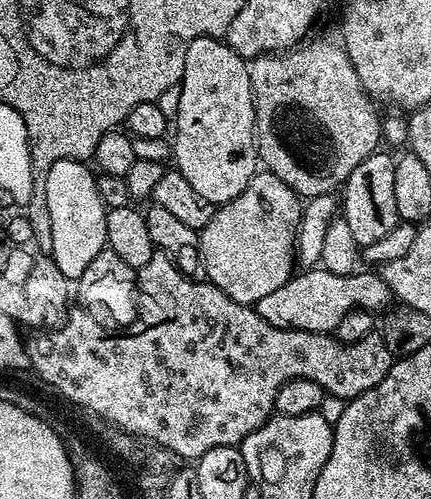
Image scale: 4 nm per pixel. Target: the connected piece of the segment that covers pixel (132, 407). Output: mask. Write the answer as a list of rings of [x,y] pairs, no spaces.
[[[154,252],[152,259],[148,259],[148,263],[144,263],[144,267],[137,269],[136,276],[138,278],[139,296],[138,318],[130,324],[128,331],[119,333],[107,331],[101,325],[98,325],[96,319],[92,319],[92,315],[88,315],[82,308],[71,308],[66,314],[66,321],[63,325],[49,330],[45,335],[42,335],[46,337],[40,338],[35,345],[32,345],[32,369],[34,365],[39,379],[47,381],[60,396],[67,397],[72,404],[79,405],[82,409],[91,409],[96,416],[111,421],[111,426],[117,427],[125,433],[133,434],[138,439],[147,437],[150,440],[148,442],[155,446],[167,448],[168,451],[174,452],[179,459],[186,459],[186,457],[197,459],[204,456],[208,451],[212,451],[212,447],[241,446],[245,437],[252,435],[252,431],[256,431],[265,421],[270,420],[274,413],[276,393],[280,391],[280,387],[284,387],[284,383],[288,383],[292,379],[312,379],[312,383],[320,383],[320,387],[327,395],[340,397],[347,402],[364,395],[364,391],[372,391],[372,387],[376,387],[376,383],[380,383],[380,379],[384,379],[384,375],[388,375],[388,371],[394,366],[396,358],[390,354],[384,339],[377,332],[368,334],[367,337],[356,343],[346,345],[343,341],[338,340],[337,336],[328,333],[272,327],[272,323],[264,323],[264,319],[260,319],[257,308],[236,303],[236,299],[228,299],[228,295],[224,295],[224,291],[220,291],[215,285],[211,285],[205,280],[191,279],[184,276],[160,252]]]

